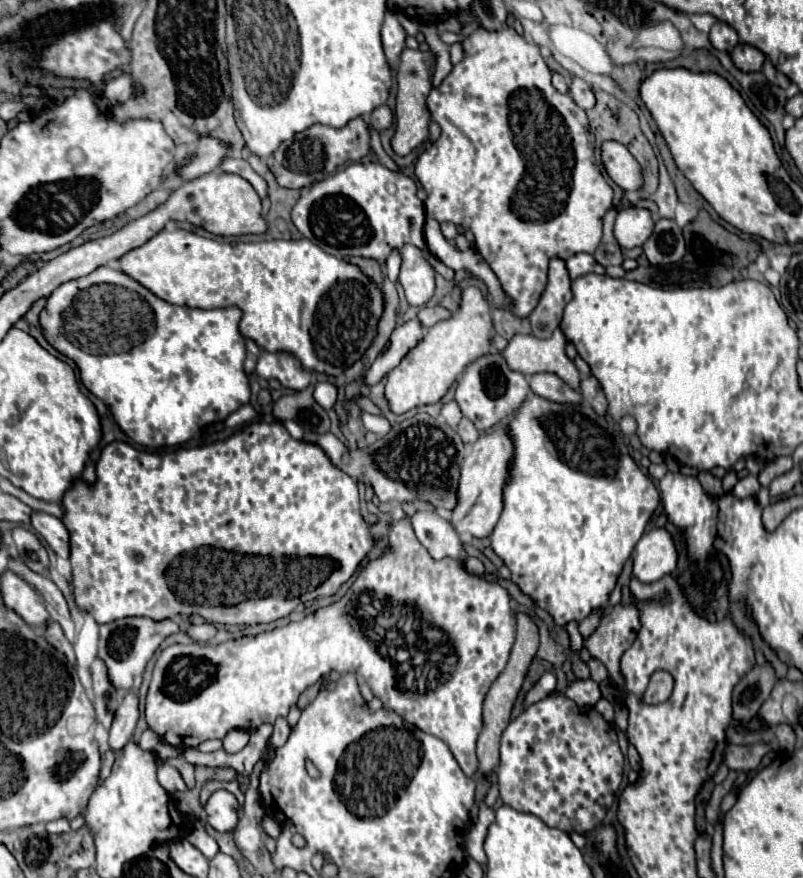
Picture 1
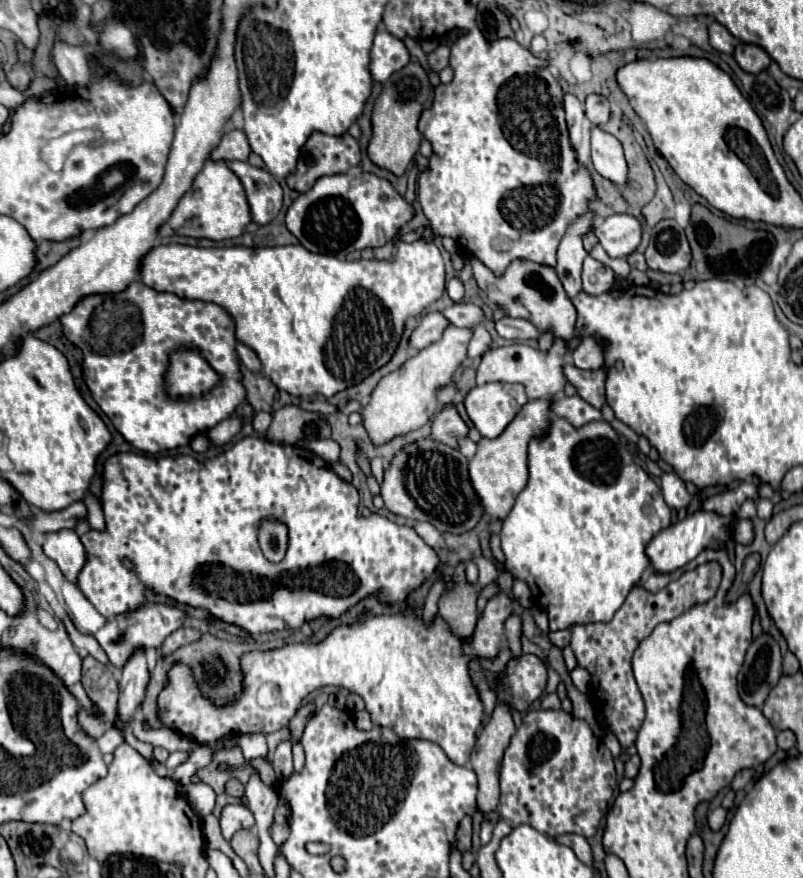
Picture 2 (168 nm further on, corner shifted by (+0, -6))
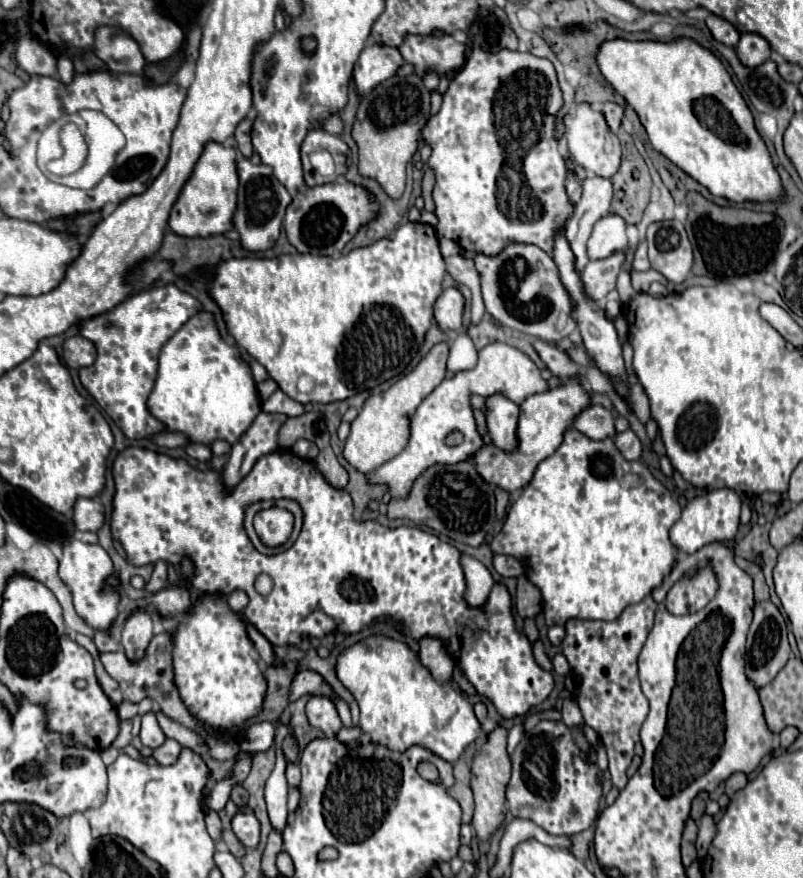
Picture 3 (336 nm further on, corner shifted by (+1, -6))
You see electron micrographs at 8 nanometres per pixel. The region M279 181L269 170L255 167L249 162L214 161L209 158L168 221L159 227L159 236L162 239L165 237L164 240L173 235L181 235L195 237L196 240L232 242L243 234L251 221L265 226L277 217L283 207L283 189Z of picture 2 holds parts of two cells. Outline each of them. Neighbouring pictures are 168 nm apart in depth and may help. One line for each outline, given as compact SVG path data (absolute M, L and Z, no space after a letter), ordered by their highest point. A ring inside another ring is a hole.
M209 158L192 182L190 190L180 199L168 221L159 227L159 236L162 239L165 237L164 240L173 235L181 235L182 237L195 237L196 240L232 242L234 238L243 234L246 225L250 222L250 206L237 175L226 161L214 161Z
M234 160L227 164L246 192L251 221L260 226L271 223L283 207L280 180L270 174L269 170L255 167L249 162Z

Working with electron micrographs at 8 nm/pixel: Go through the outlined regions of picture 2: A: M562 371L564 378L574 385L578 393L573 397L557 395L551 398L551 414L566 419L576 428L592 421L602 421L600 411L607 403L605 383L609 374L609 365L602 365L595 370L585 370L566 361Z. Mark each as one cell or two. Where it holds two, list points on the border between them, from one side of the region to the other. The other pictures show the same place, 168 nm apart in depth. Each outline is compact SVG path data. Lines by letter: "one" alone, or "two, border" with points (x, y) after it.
A: two, border (576, 394), (588, 402), (600, 409)

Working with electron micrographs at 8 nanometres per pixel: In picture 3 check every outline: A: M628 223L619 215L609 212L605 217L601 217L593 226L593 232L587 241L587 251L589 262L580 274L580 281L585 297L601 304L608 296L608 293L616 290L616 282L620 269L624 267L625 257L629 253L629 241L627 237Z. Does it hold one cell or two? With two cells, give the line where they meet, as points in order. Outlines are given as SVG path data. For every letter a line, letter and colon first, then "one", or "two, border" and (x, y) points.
A: two, border (626, 253), (617, 251), (604, 258), (590, 260)

